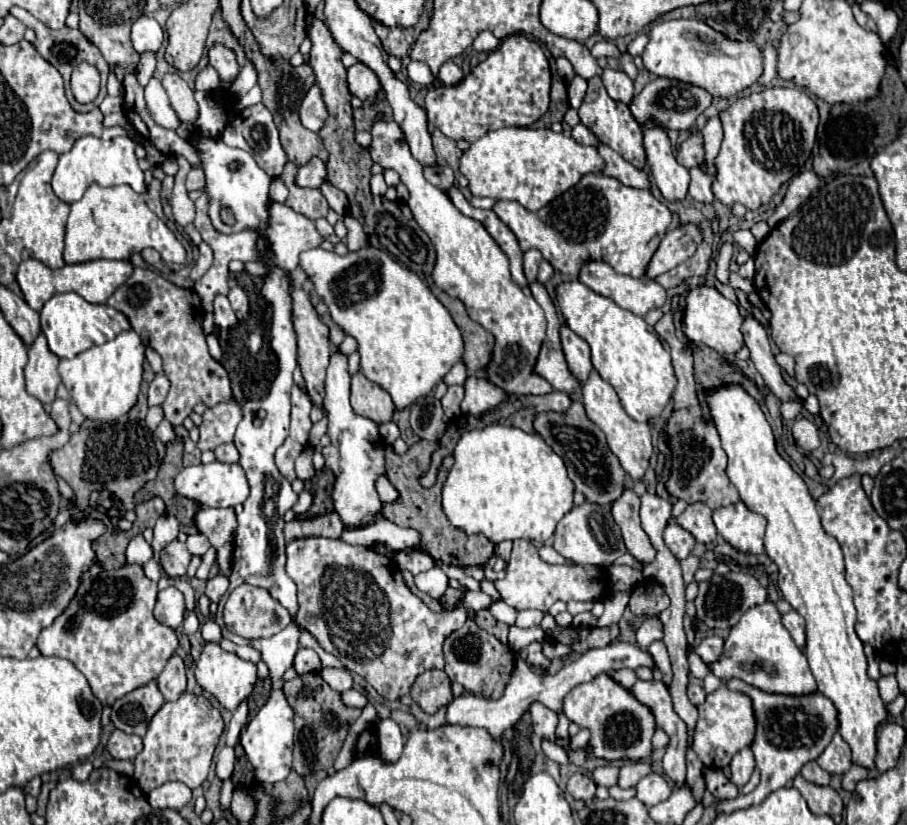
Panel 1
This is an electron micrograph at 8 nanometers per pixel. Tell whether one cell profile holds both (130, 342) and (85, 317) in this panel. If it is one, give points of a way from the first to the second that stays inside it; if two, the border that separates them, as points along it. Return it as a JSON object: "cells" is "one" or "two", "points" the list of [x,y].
{"cells":"two","points":[[75,357],[77,354],[92,348],[95,344],[105,343],[103,332],[99,332],[99,328],[97,328],[97,320],[100,314],[96,304]]}

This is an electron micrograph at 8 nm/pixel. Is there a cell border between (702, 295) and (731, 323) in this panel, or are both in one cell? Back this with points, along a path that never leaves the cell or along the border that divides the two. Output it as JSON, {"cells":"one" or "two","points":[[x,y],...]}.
{"cells":"one","points":[[713,300]]}

